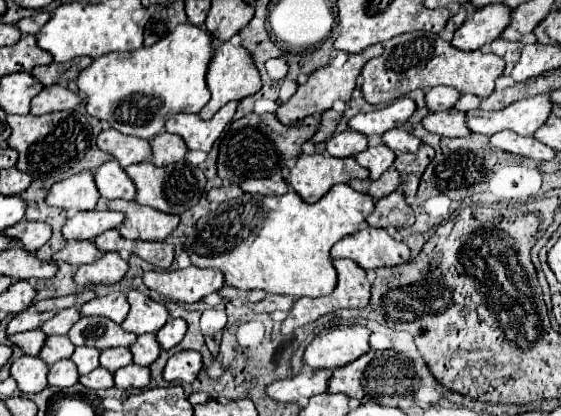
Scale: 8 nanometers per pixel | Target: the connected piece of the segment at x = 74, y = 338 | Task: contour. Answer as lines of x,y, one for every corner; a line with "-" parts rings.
82,317
70,329
68,337
74,345
90,345
98,349
130,347
138,339
138,335
124,331
122,325
110,321
108,317

